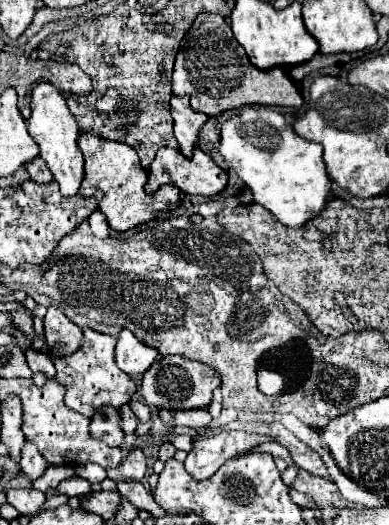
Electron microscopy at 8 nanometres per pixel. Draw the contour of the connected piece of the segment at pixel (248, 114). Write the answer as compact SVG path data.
M258 105L238 109L238 113L222 125L220 153L228 163L228 167L232 167L238 173L238 177L246 183L246 187L252 191L254 201L266 207L270 213L274 213L276 219L286 227L300 227L306 221L314 219L330 199L332 181L322 161L322 145L298 137L292 125L288 125L278 111L272 111L268 107L258 107Z

